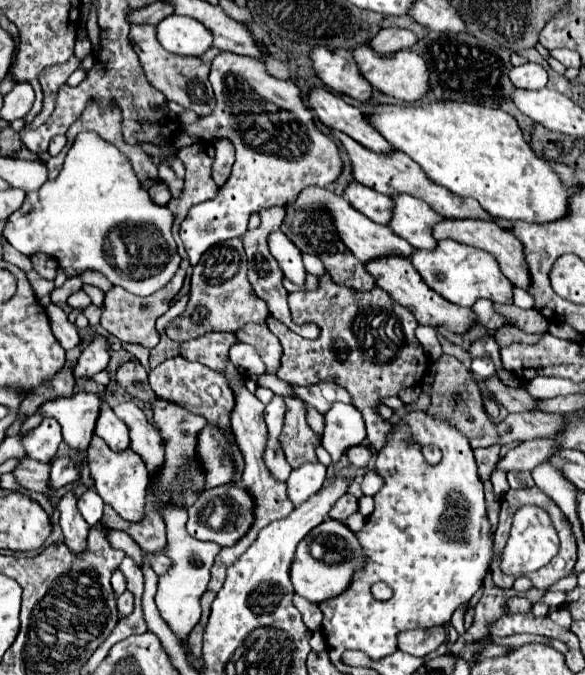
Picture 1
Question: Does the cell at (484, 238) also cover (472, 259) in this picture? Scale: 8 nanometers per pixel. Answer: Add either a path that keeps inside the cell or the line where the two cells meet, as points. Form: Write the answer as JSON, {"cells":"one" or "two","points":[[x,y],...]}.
{"cells":"two","points":[[438,241],[455,240],[455,242],[465,246],[472,246],[473,248],[488,252],[499,261],[503,274],[509,278],[514,287]]}

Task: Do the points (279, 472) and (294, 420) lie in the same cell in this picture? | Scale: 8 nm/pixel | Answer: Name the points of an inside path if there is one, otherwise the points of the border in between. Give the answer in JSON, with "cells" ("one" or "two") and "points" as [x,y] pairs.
{"cells":"two","points":[[280,435],[280,443],[285,458],[287,459],[287,462],[291,465],[292,469]]}

